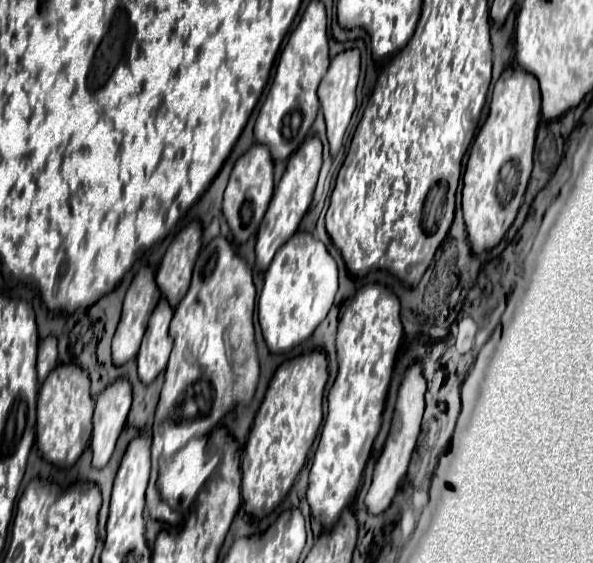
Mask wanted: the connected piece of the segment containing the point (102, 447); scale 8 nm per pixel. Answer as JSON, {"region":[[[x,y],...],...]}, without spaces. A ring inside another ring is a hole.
{"region":[[[125,378],[111,384],[105,392],[97,396],[97,406],[93,414],[93,436],[91,436],[95,468],[107,466],[115,450],[115,442],[125,426],[129,408],[131,408],[131,384]]]}

